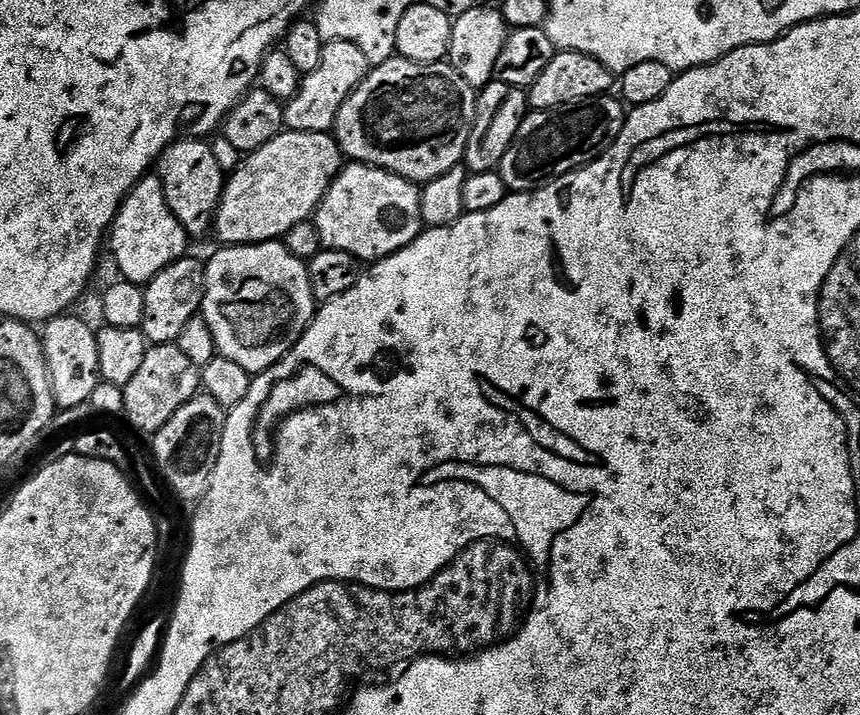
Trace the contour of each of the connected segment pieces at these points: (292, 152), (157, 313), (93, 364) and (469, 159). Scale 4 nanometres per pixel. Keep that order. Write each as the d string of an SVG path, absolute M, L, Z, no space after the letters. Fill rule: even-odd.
M281 132L258 151L247 153L241 159L239 168L227 177L214 213L214 236L216 232L221 240L219 243L224 246L279 241L290 229L298 226L298 222L309 219L315 213L341 167L342 153L335 135L326 132Z
M184 255L182 259L175 260L162 274L158 274L144 288L145 310L139 329L144 333L149 345L174 344L182 334L186 322L194 318L200 311L204 302L204 270L205 265L191 260L191 255Z
M73 314L56 316L42 328L44 357L48 367L48 377L52 387L52 397L57 409L80 408L91 401L94 390L102 381L98 366L97 329L91 328L84 320ZM44 331L44 332L43 332Z
M494 78L485 88L479 89L474 100L472 123L468 125L463 167L469 173L497 171L506 150L510 150L510 142L514 142L514 134L518 134L518 126L522 126L529 111L528 94L523 88L515 88Z

